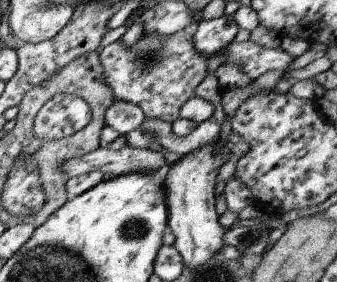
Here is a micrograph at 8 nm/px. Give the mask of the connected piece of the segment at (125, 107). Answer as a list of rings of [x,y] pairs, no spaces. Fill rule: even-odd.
[[[114,99],[104,111],[104,124],[113,128],[119,135],[138,129],[145,119],[143,110],[128,101]]]

